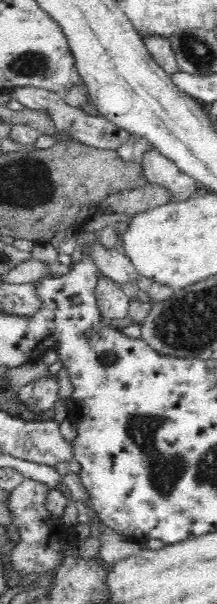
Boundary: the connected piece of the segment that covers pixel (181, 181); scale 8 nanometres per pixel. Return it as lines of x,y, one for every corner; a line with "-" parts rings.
156,148
149,150
144,159
144,173
147,182
158,184
167,190
168,202
185,202
197,196
201,188
192,176
179,167

